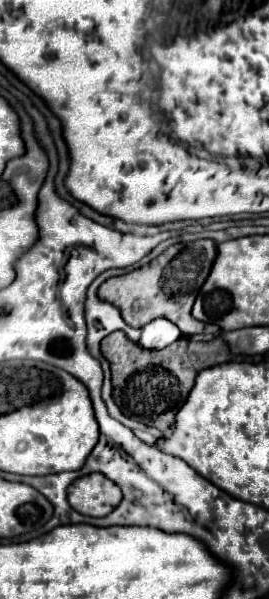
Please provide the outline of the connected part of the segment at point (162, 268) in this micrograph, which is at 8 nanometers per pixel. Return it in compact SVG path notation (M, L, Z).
M197 240L197 242L181 242L169 246L161 256L153 262L123 274L109 278L99 288L99 298L119 308L123 320L133 328L143 328L155 318L167 318L179 326L185 336L195 336L201 332L199 320L189 316L191 306L197 298L199 288L211 272L211 264L217 256L217 248L213 240Z

